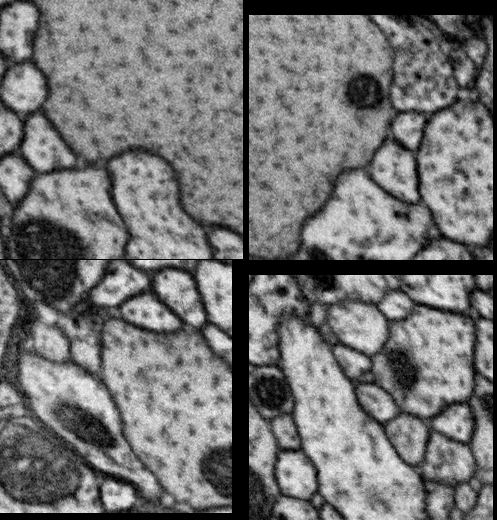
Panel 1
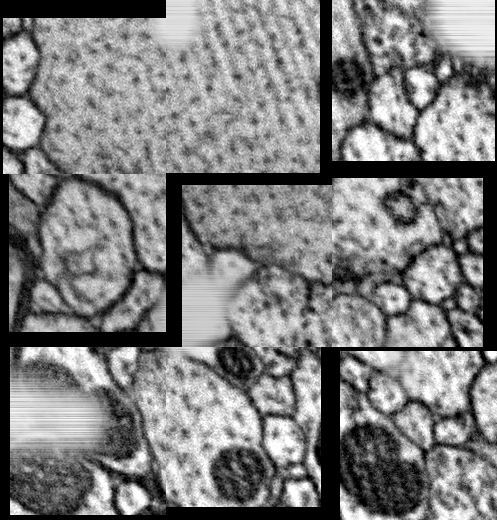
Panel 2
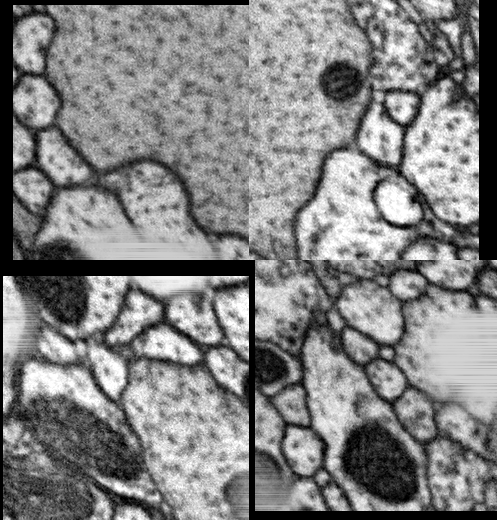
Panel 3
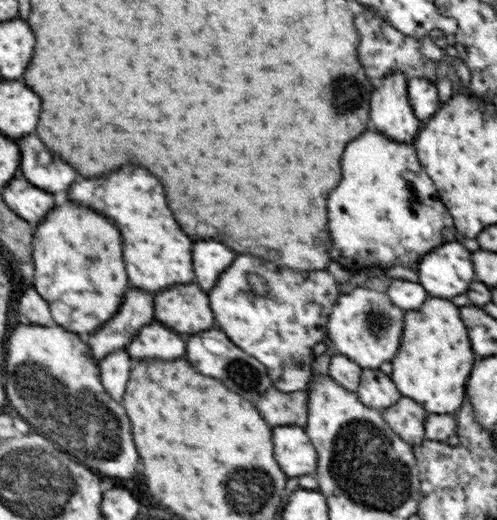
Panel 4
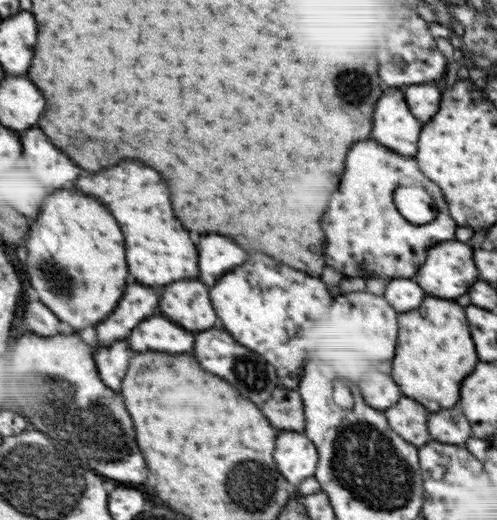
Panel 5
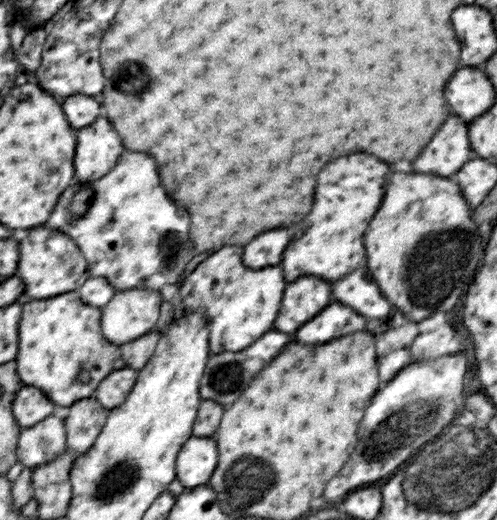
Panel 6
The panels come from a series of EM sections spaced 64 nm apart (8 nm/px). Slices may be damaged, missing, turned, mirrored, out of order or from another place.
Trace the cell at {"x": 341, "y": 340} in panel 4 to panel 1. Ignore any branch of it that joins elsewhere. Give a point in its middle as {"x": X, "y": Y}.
{"x": 361, "y": 325}

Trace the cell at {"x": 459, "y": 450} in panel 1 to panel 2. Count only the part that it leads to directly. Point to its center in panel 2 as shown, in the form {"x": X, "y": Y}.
{"x": 454, "y": 431}

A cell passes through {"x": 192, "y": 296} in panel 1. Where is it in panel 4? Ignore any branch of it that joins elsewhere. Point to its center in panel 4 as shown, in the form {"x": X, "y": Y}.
{"x": 185, "y": 308}

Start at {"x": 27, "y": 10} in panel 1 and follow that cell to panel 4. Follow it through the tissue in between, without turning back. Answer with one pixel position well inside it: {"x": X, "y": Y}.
{"x": 14, "y": 45}

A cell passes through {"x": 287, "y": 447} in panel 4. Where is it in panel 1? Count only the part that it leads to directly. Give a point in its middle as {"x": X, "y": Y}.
{"x": 297, "y": 475}

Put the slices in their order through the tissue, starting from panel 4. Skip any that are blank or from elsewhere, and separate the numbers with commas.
4, 2, 5, 3, 6, 1

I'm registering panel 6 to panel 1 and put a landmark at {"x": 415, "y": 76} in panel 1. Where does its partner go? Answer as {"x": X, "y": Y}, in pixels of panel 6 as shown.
{"x": 76, "y": 62}

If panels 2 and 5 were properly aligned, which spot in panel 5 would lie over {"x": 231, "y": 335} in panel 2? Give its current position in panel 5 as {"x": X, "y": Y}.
{"x": 215, "y": 324}

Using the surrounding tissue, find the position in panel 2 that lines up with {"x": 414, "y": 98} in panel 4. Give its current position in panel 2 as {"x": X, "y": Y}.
{"x": 411, "y": 85}

